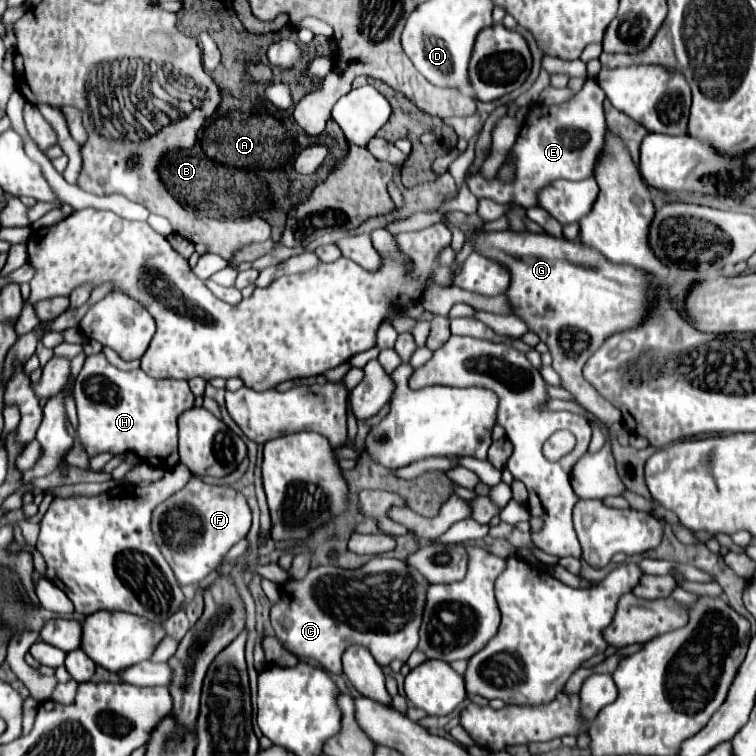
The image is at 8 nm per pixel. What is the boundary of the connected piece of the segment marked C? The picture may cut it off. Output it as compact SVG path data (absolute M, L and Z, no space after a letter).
M373 557L359 569L321 565L321 567L309 569L305 579L301 581L289 579L287 587L281 587L281 599L271 609L271 623L273 623L277 639L285 645L287 651L291 651L297 657L311 657L335 675L343 673L341 657L343 657L343 651L347 651L347 647L351 645L367 647L381 667L387 667L393 659L399 659L405 663L419 645L419 623L423 617L427 587L429 585L423 579L423 575L419 575L415 567L407 567L407 561L403 559Z

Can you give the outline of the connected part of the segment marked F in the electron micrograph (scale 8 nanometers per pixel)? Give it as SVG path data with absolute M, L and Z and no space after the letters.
M191 475L183 489L155 507L151 527L177 581L181 585L191 585L203 581L211 571L221 567L225 553L249 533L251 509L245 497L233 487L207 485Z

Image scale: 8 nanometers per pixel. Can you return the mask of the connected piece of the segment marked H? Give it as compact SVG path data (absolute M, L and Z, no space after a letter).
M97 353L85 359L73 395L79 411L77 437L85 445L89 457L105 451L113 455L131 451L149 465L165 471L179 463L177 417L195 403L195 395L187 381L153 379L141 369L121 371L113 367L103 353Z

